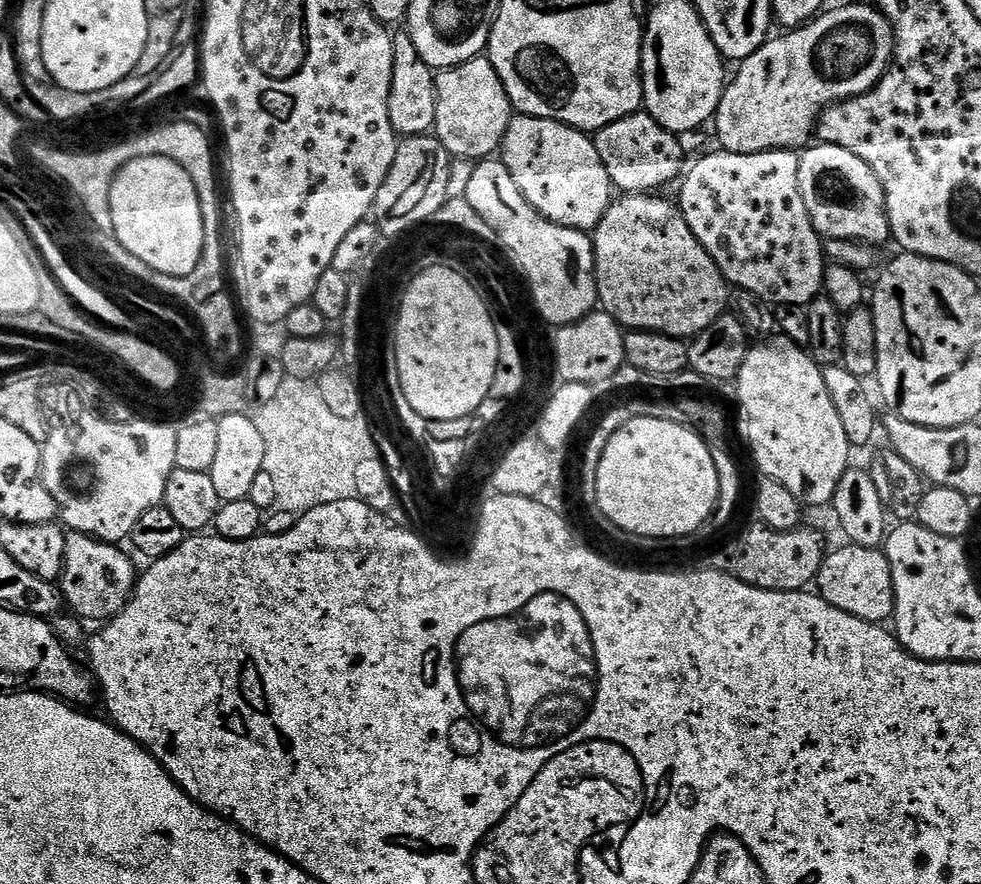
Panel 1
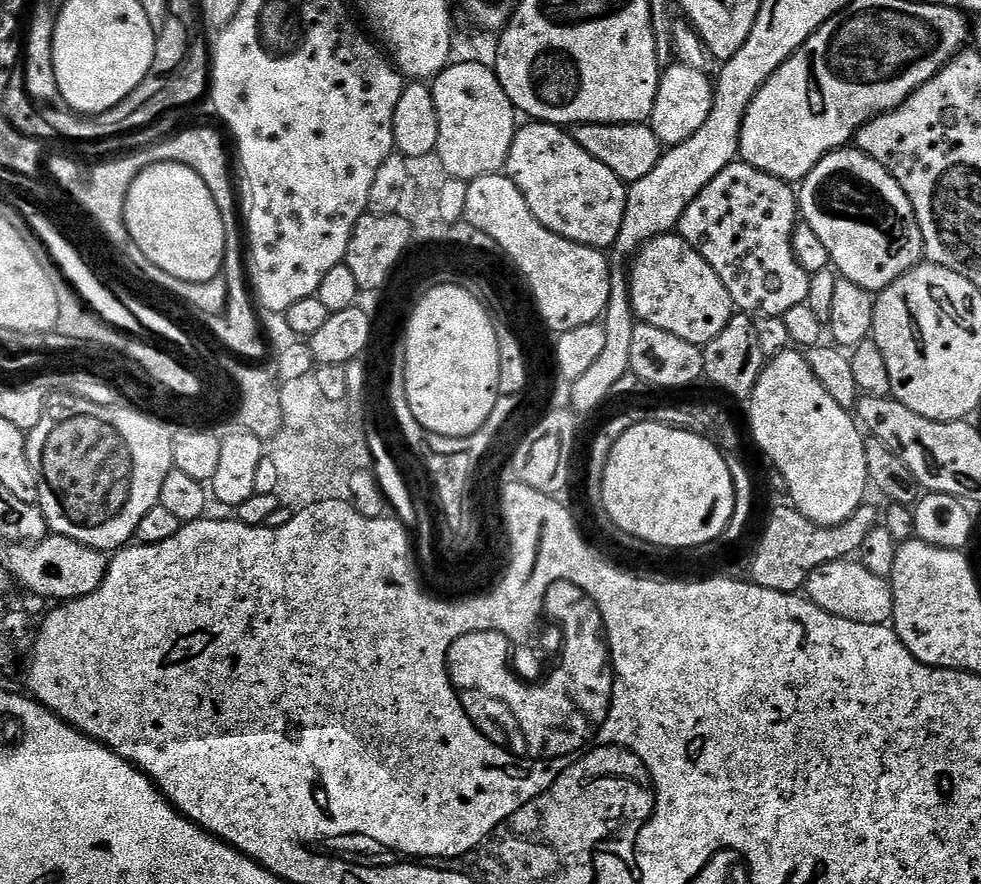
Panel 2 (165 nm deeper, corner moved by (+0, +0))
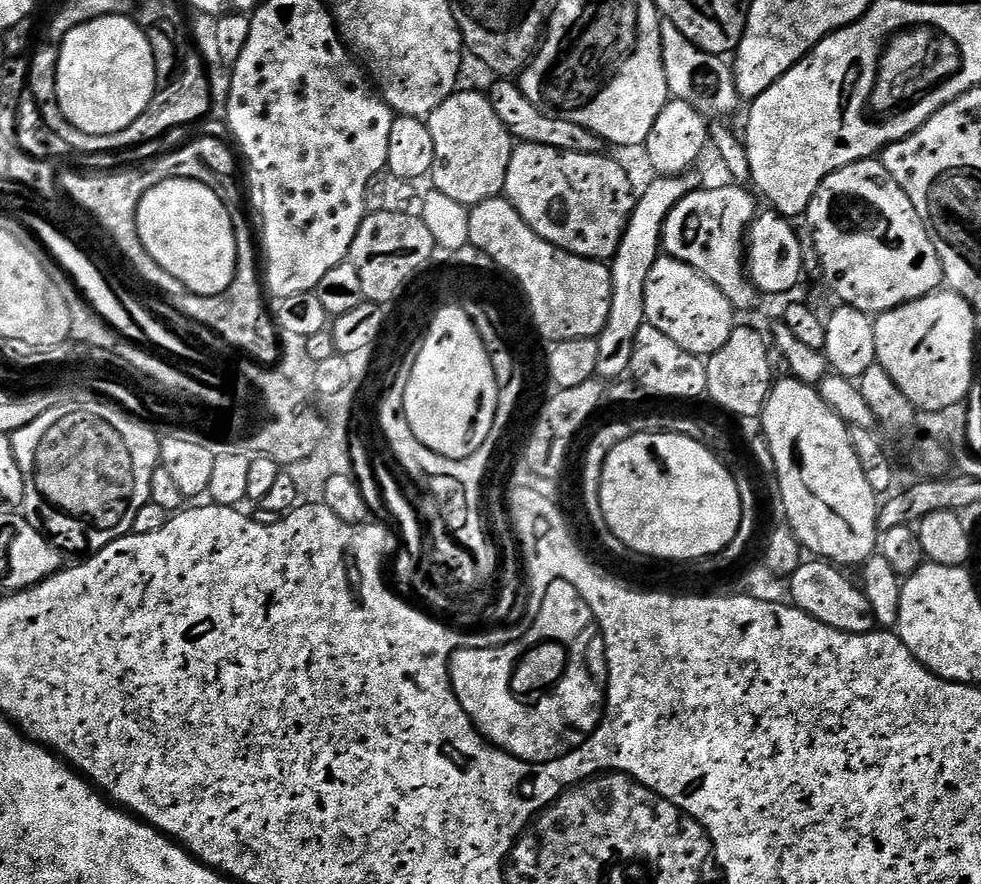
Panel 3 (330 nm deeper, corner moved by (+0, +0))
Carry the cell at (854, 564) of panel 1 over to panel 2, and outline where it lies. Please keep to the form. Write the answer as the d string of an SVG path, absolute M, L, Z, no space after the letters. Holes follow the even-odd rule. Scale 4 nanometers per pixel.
M856 558L835 560L826 566L818 566L818 570L810 574L806 596L822 610L850 622L888 624L894 610L891 583L883 576L870 574L870 570L866 570L866 566L862 566Z

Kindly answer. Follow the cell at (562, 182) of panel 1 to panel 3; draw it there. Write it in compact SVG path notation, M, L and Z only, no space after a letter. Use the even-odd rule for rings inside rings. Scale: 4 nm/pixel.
M517 143L512 149L512 157L510 158L510 166L506 174L506 182L504 183L503 195L518 210L518 214L526 223L535 230L546 242L550 242L554 247L562 249L564 252L573 252L576 256L585 256L587 260L599 260L601 262L611 261L612 256L618 250L618 242L622 242L622 234L628 225L630 214L634 210L638 196L634 191L632 193L632 180L628 177L628 172L616 160L611 160L605 154L597 154L595 152L567 152L566 150L558 150L550 146L542 144L525 144Z

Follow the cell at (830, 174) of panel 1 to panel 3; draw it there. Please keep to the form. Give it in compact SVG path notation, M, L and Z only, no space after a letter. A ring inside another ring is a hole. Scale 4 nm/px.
M879 159L859 160L830 174L818 186L806 213L806 224L813 232L821 258L822 276L828 279L836 291L841 305L857 308L869 314L889 312L899 304L909 304L923 296L929 296L945 283L944 267L938 258L938 250L922 222L914 202L894 182Z

